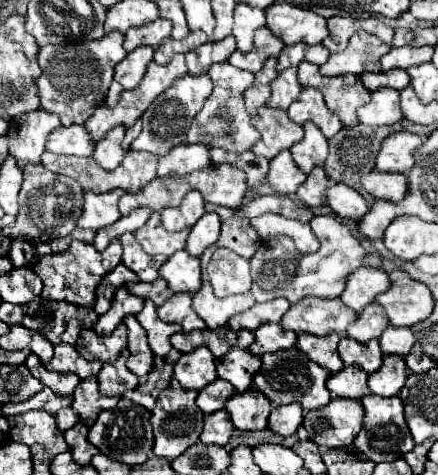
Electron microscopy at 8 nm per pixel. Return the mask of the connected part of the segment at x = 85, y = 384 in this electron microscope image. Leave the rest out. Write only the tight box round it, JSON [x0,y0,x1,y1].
[72,378,118,426]

